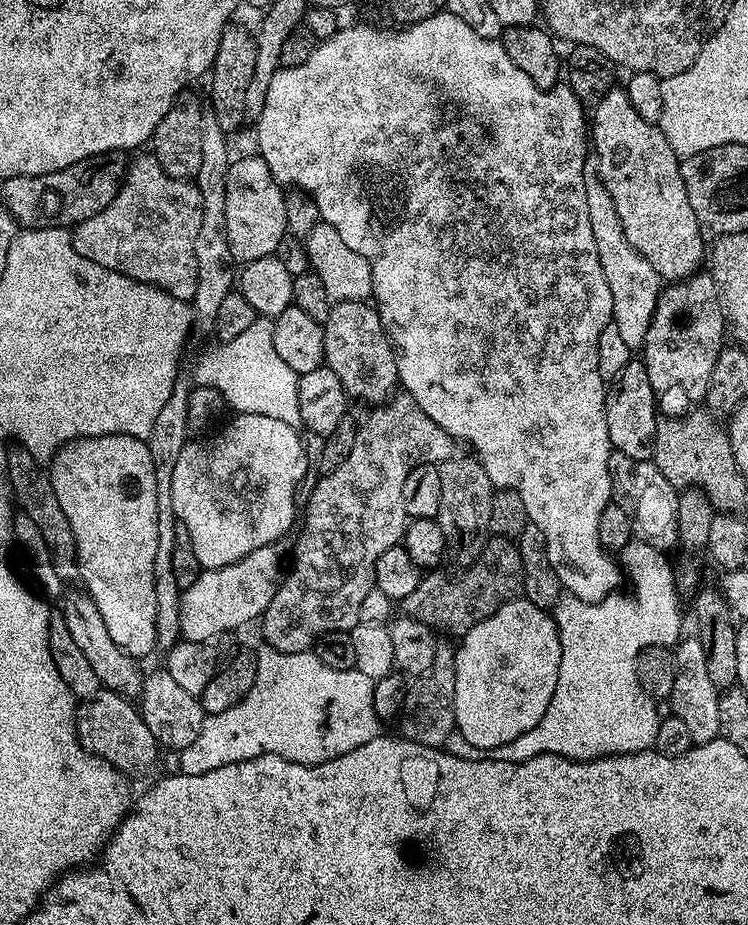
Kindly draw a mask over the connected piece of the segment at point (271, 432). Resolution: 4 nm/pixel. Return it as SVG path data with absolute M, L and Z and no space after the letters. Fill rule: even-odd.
M245 412L233 415L233 420L225 426L221 432L216 432L213 436L208 436L205 440L189 439L184 445L182 454L178 454L178 462L174 462L174 510L179 527L190 534L190 546L194 546L194 558L198 558L201 569L221 568L236 564L248 554L254 554L267 544L274 544L283 541L283 536L292 528L292 523L298 520L298 505L296 502L296 486L304 474L304 464L302 458L302 442L300 441L301 433L293 425L286 422L278 422L278 418L266 418L266 414L246 414Z

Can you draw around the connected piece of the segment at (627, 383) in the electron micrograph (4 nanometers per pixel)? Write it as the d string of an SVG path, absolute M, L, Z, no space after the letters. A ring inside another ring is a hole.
M633 358L622 370L622 374L607 385L604 393L606 402L606 430L610 434L613 449L639 461L651 461L656 437L658 405L656 391L650 386L650 374L646 374L643 359Z

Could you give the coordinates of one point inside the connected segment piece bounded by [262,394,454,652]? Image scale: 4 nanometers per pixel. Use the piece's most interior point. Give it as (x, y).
(355, 514)

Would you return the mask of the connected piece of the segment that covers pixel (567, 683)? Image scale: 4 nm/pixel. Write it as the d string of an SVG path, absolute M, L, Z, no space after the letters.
M633 542L622 553L623 571L627 579L628 576L632 579L632 597L609 594L605 600L595 600L591 604L571 594L561 595L554 605L554 619L562 645L562 662L558 666L558 686L554 686L554 698L550 698L550 706L546 706L546 714L542 714L534 730L526 730L526 734L514 738L514 742L506 742L506 746L491 749L491 759L522 762L542 754L554 754L567 760L600 760L604 756L646 752L655 745L662 712L656 709L659 708L657 701L642 690L636 663L642 650L675 645L682 636L682 597L676 591L673 561L667 558L654 546Z

